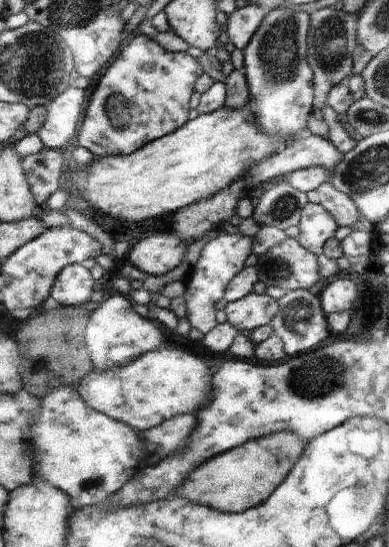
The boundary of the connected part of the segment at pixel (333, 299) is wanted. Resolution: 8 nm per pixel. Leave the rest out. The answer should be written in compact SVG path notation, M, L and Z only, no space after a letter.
M340 275L327 284L319 294L320 307L325 315L348 312L357 303L358 287L350 275Z

